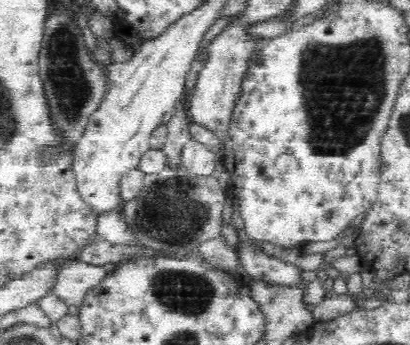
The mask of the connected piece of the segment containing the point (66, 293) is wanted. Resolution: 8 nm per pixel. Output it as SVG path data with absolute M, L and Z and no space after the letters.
M81 259L69 260L59 271L51 293L63 300L71 311L76 311L85 301L89 289L101 285L107 274L103 266L91 265Z

